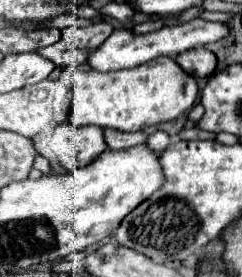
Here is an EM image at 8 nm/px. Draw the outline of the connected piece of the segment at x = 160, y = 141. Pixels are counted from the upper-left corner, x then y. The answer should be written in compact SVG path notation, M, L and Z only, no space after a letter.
M157 130L147 139L148 147L156 153L160 153L169 145L169 135L161 130Z

